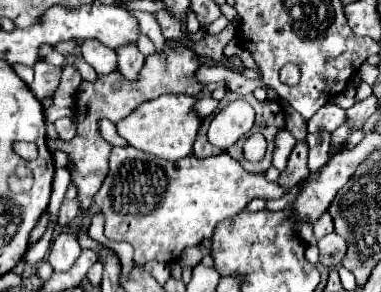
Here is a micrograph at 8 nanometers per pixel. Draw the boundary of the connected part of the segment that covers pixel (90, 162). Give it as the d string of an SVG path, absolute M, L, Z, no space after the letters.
M175 41L177 49L169 49L165 45L165 53L153 53L145 59L145 67L139 73L139 81L127 81L125 77L119 75L119 71L111 73L111 75L99 75L95 83L83 81L79 85L79 93L77 93L77 103L75 103L75 117L77 117L77 135L71 141L65 142L59 139L47 139L47 146L51 152L60 150L69 153L69 159L75 163L73 169L73 183L79 191L79 203L81 203L81 219L89 219L89 207L91 201L95 197L95 193L99 191L99 185L103 185L103 179L107 177L107 169L109 169L109 153L111 153L111 145L101 137L97 121L99 119L111 119L113 123L121 121L123 117L127 117L137 105L149 101L149 99L157 99L163 93L187 93L187 95L197 95L203 85L199 85L199 81L195 81L195 77L191 77L191 73L195 73L195 69L199 69L199 61L197 55L183 47L179 41Z

